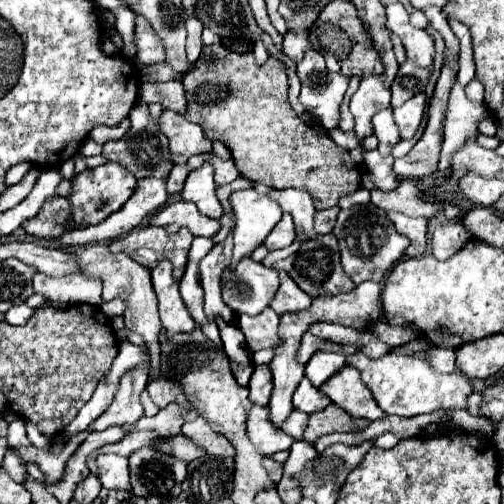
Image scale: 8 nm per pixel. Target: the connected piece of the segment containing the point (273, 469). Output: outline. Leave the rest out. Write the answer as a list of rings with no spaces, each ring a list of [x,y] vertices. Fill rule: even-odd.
[[[265,459],[263,465],[265,465],[271,481],[273,481],[273,483],[279,483],[279,481],[281,481],[281,475],[283,475],[283,465],[281,465],[281,463],[275,463],[275,461],[271,461],[271,459]]]

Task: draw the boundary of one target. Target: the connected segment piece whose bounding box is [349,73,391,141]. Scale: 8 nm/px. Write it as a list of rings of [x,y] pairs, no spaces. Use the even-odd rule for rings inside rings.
[[[385,73],[381,75],[371,75],[371,77],[363,77],[361,79],[361,85],[359,89],[355,91],[355,95],[351,97],[351,103],[349,103],[349,109],[355,117],[355,135],[359,137],[359,141],[363,141],[367,135],[373,133],[373,125],[371,125],[371,117],[389,107],[389,99],[391,99],[391,93],[389,89],[385,87],[385,81],[383,81]]]

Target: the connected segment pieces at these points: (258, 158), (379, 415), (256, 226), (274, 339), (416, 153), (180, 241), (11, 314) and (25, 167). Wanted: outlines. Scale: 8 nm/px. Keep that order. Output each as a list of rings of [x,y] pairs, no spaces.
[[[213,43],[203,47],[195,67],[187,73],[187,77],[183,77],[183,85],[187,93],[185,117],[201,125],[207,139],[221,141],[231,151],[241,177],[273,189],[303,189],[311,193],[315,209],[319,211],[335,207],[343,195],[355,193],[355,189],[361,187],[361,173],[357,163],[349,157],[349,151],[339,147],[327,131],[317,131],[291,109],[287,101],[287,69],[277,57],[269,55],[263,65],[257,65],[253,53],[235,53],[225,49],[221,43]]]
[[[353,367],[341,369],[335,377],[319,387],[323,395],[327,395],[335,405],[345,409],[351,417],[365,419],[383,419],[385,413],[377,407],[371,391],[359,377],[359,371]]]
[[[255,189],[235,191],[229,197],[233,213],[235,213],[235,229],[233,229],[233,261],[231,269],[243,259],[249,257],[259,245],[263,245],[265,237],[279,223],[283,211],[277,201],[267,195],[257,193]]]
[[[271,307],[255,317],[249,317],[249,315],[239,317],[239,329],[245,335],[251,353],[281,345],[277,327],[279,327],[279,315]]]
[[[445,63],[441,69],[441,77],[435,85],[435,93],[431,97],[425,133],[419,139],[419,143],[407,153],[407,157],[395,159],[393,169],[397,175],[417,179],[417,177],[435,173],[441,143],[443,143],[443,123],[445,123],[445,115],[447,115],[447,101],[449,101],[451,87],[455,83],[455,75],[457,75],[455,69],[451,69],[451,65]]]
[[[147,225],[111,241],[109,249],[111,253],[127,253],[131,259],[145,265],[147,269],[153,269],[161,259],[171,259],[175,277],[179,277],[185,271],[191,241],[193,235],[189,229],[179,229],[179,233],[169,237],[163,227]]]
[[[15,305],[13,309],[9,309],[9,311],[5,313],[5,323],[25,325],[25,323],[31,319],[33,313],[35,313],[35,309],[29,307],[29,305]]]
[[[19,163],[19,165],[11,167],[9,173],[7,173],[7,185],[19,183],[27,175],[27,171],[29,171],[29,163]]]

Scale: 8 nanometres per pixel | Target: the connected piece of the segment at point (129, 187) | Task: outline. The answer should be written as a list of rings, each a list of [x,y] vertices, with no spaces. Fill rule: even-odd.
[[[107,161],[105,165],[99,165],[95,169],[87,169],[79,175],[75,175],[73,177],[73,191],[69,195],[75,223],[77,225],[101,223],[103,219],[107,219],[111,213],[119,211],[127,203],[127,199],[133,195],[135,187],[137,187],[135,175],[113,161]]]

